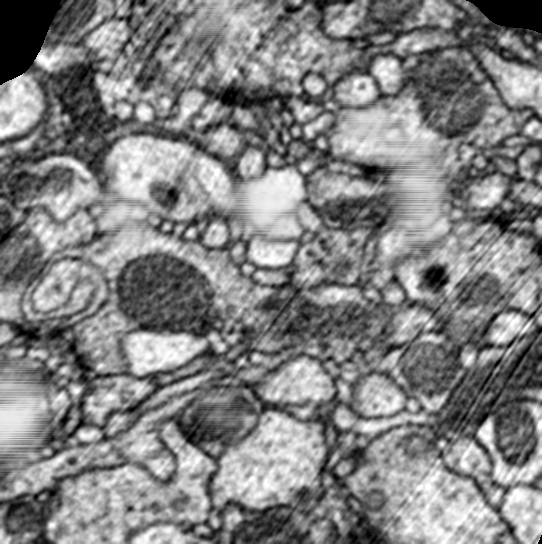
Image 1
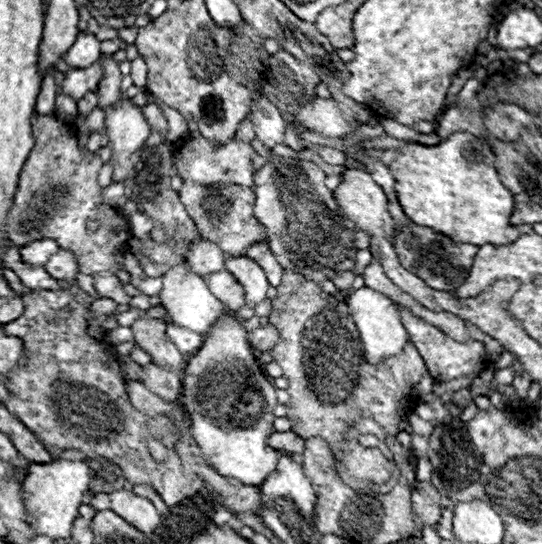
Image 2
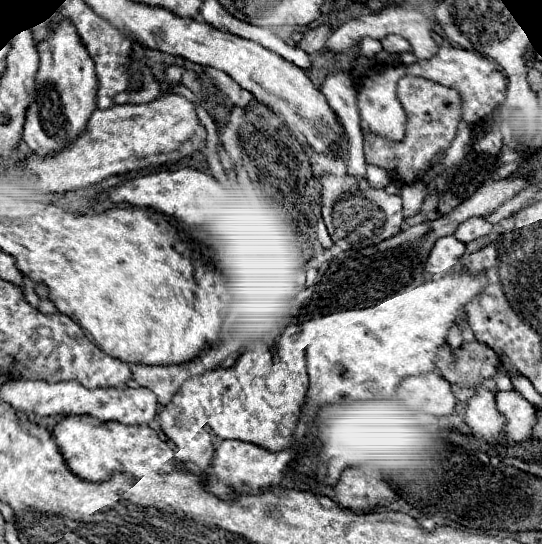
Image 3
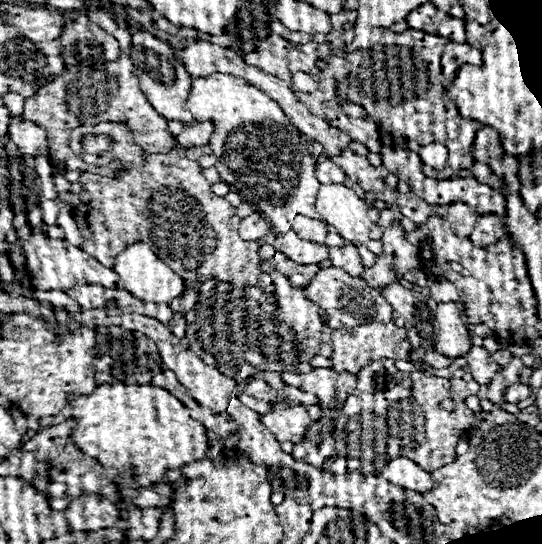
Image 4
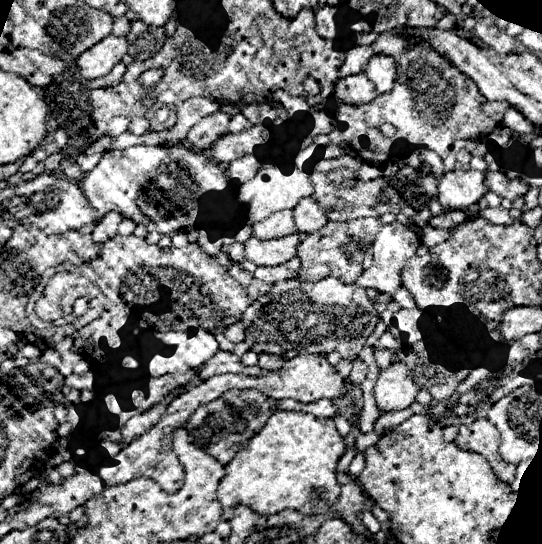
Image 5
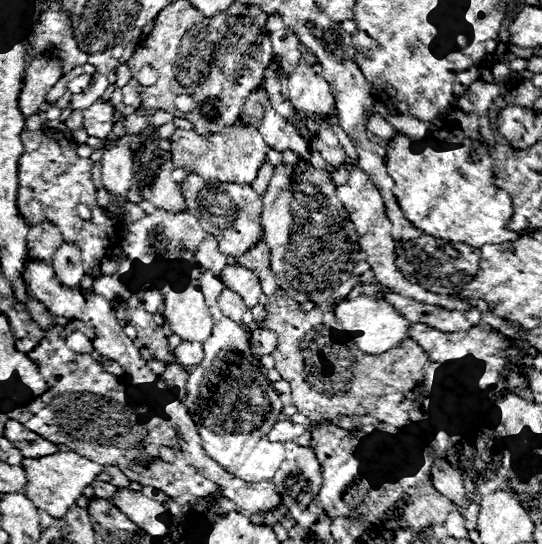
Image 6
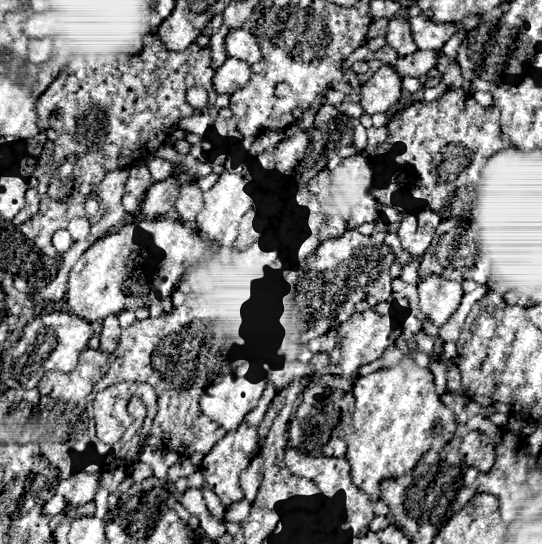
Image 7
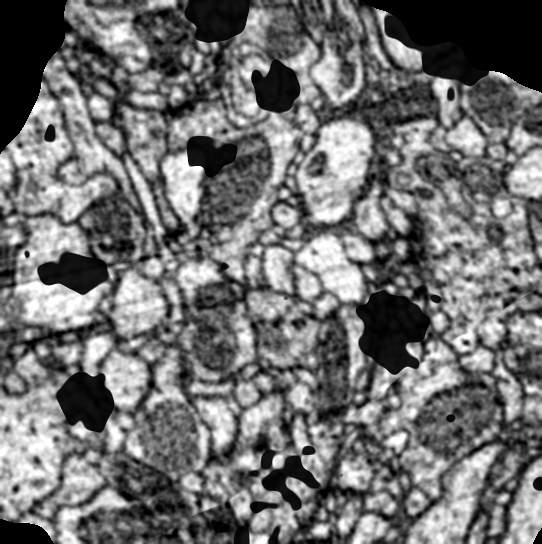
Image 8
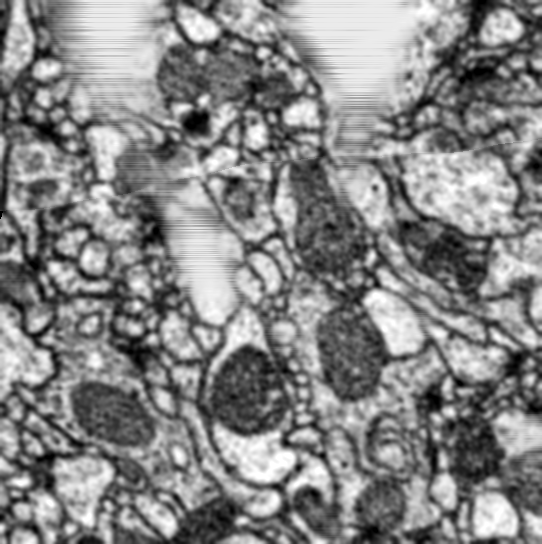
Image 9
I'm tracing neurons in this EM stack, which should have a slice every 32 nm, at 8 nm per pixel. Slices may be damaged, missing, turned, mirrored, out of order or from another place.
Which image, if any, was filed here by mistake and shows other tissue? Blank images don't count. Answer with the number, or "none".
3

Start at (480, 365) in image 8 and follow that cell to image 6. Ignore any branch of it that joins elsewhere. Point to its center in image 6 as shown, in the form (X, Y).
(41, 242)

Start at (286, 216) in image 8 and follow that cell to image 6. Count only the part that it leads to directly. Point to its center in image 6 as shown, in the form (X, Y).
(262, 342)

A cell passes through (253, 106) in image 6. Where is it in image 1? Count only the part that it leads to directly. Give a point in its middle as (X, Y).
(392, 295)

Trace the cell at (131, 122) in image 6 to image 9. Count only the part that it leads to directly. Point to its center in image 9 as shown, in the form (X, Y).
(137, 133)

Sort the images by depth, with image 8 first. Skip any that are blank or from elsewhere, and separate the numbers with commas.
8, 1, 7, 5, 2, 9, 4, 6

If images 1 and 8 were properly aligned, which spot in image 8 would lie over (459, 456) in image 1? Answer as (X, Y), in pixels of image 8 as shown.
(81, 471)

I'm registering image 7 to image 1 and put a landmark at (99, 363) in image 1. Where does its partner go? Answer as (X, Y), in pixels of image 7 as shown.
(197, 443)

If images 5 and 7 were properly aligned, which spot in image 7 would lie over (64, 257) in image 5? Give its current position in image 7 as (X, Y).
(93, 380)

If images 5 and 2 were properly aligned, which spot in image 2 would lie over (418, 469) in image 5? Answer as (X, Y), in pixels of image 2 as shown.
(393, 69)

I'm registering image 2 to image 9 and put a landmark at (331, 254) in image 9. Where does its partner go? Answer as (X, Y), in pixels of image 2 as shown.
(323, 256)

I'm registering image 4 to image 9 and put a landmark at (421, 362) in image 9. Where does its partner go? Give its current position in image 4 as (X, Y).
(108, 243)

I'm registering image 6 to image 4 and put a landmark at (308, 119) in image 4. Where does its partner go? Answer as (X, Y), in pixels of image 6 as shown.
(177, 422)

